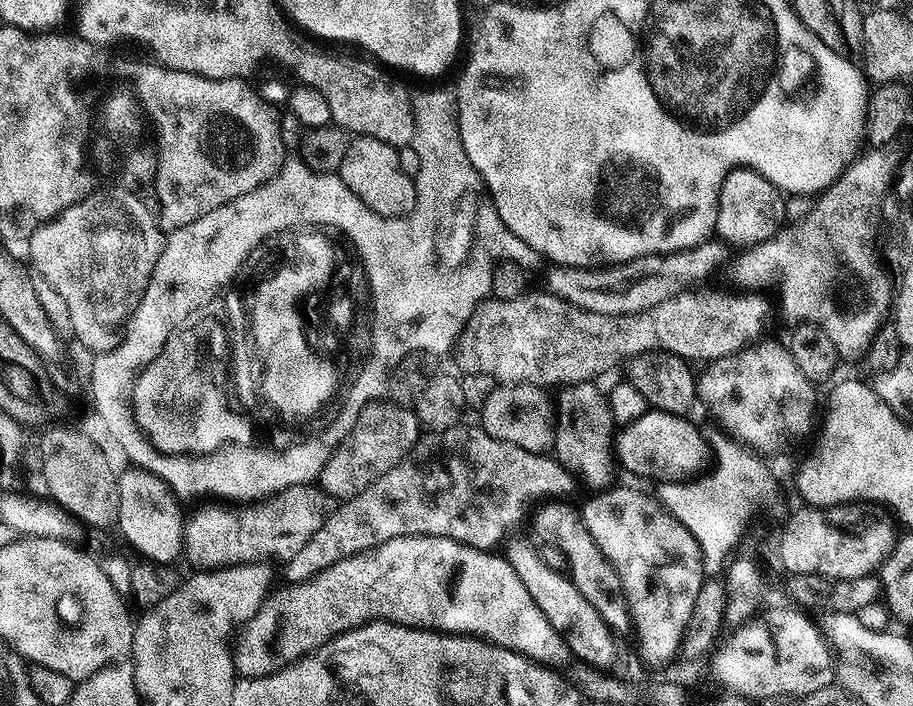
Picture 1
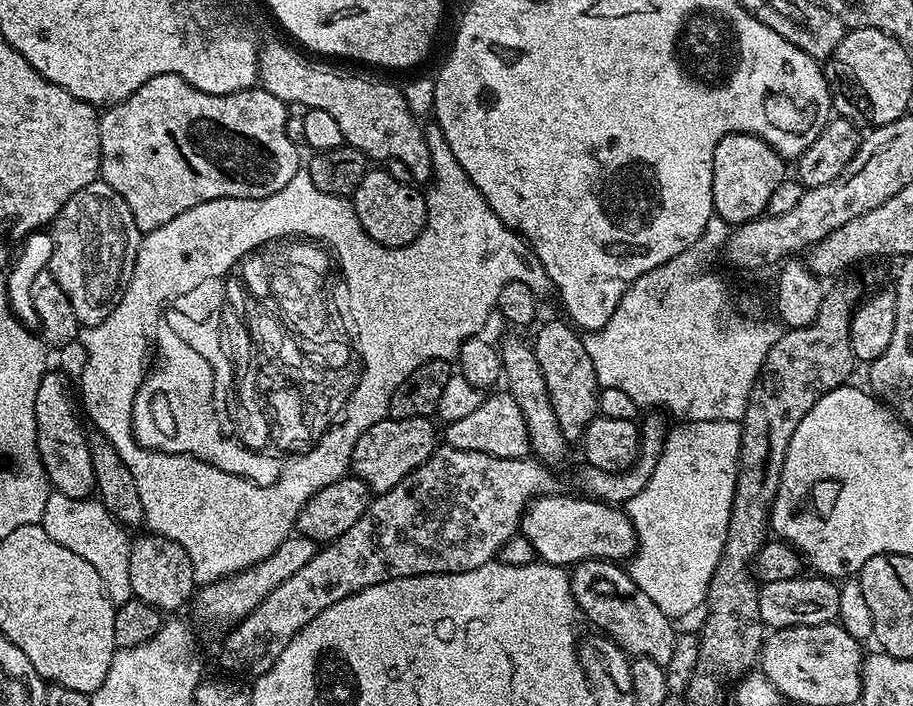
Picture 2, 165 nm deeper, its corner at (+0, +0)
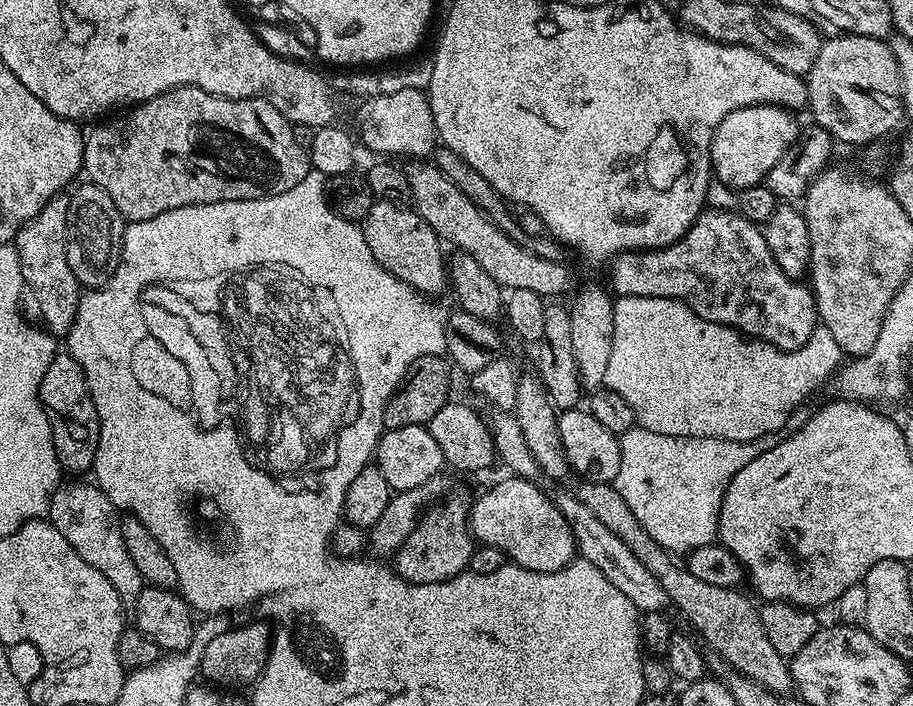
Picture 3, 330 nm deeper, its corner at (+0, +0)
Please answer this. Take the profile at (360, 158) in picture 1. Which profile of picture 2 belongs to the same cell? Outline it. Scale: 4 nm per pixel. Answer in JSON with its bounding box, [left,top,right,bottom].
[350,167,428,248]

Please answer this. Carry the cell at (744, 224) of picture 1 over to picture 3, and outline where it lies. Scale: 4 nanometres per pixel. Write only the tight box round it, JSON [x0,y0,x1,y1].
[712,104,801,190]

